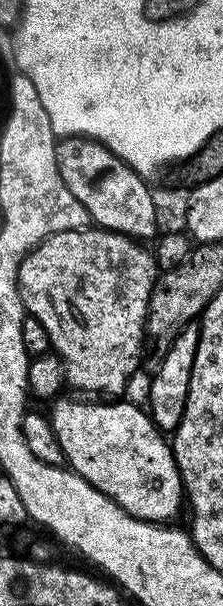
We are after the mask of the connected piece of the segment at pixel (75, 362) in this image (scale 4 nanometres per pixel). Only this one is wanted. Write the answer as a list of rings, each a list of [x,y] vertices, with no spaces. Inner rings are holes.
[[[85,228],[82,230],[67,230],[66,232],[58,232],[57,234],[49,234],[47,238],[43,238],[34,249],[28,253],[22,260],[22,264],[18,268],[18,276],[16,283],[18,284],[18,292],[20,293],[20,302],[23,304],[27,317],[38,320],[38,324],[42,324],[42,328],[46,328],[46,336],[48,337],[48,345],[54,351],[55,356],[59,358],[63,366],[63,381],[68,386],[72,385],[76,390],[85,390],[88,396],[120,396],[124,389],[128,386],[128,381],[132,378],[132,373],[140,366],[140,349],[144,346],[144,338],[146,339],[146,323],[148,320],[148,300],[152,295],[152,286],[156,283],[158,277],[158,267],[153,251],[148,250],[147,245],[141,244],[139,241],[130,239],[125,234],[115,234],[109,230],[101,230],[99,228]]]

